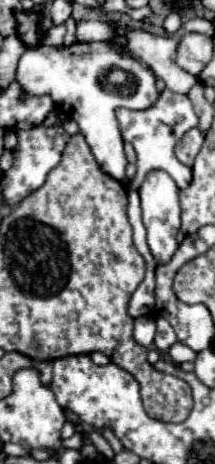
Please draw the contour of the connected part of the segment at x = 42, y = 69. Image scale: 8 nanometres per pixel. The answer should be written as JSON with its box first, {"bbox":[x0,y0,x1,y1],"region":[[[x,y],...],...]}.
{"bbox":[16,42,160,184],"region":[[[76,42],[72,46],[36,46],[28,48],[20,58],[16,82],[22,84],[26,96],[52,96],[54,104],[68,118],[76,120],[100,168],[122,184],[128,184],[124,141],[116,119],[118,106],[128,110],[148,110],[160,98],[156,78],[140,60],[118,54],[104,42]]]}

